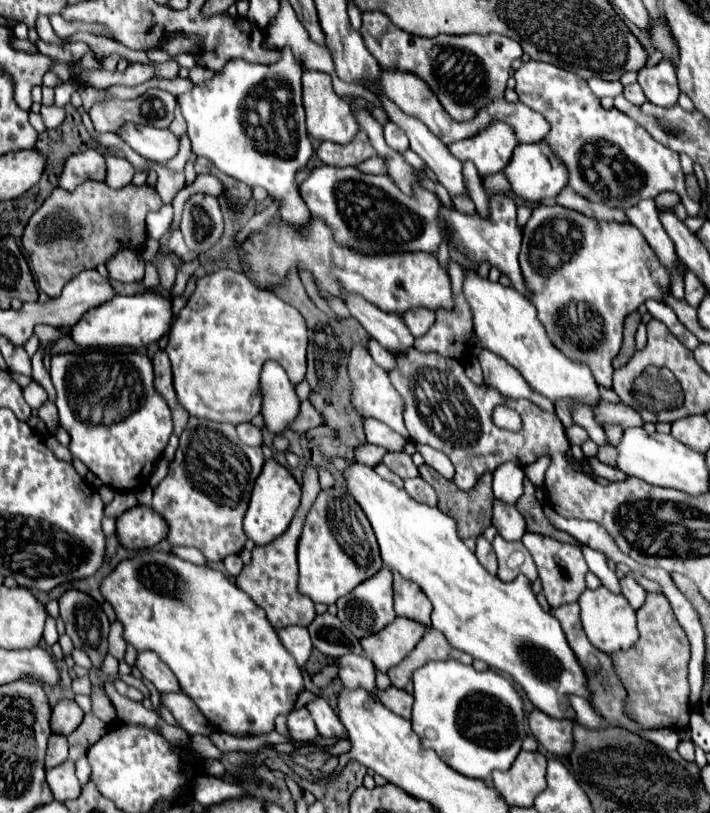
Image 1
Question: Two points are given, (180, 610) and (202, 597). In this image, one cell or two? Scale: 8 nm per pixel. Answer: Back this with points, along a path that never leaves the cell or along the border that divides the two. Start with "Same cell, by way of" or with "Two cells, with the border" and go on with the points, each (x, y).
Same cell, by way of (190, 601)

